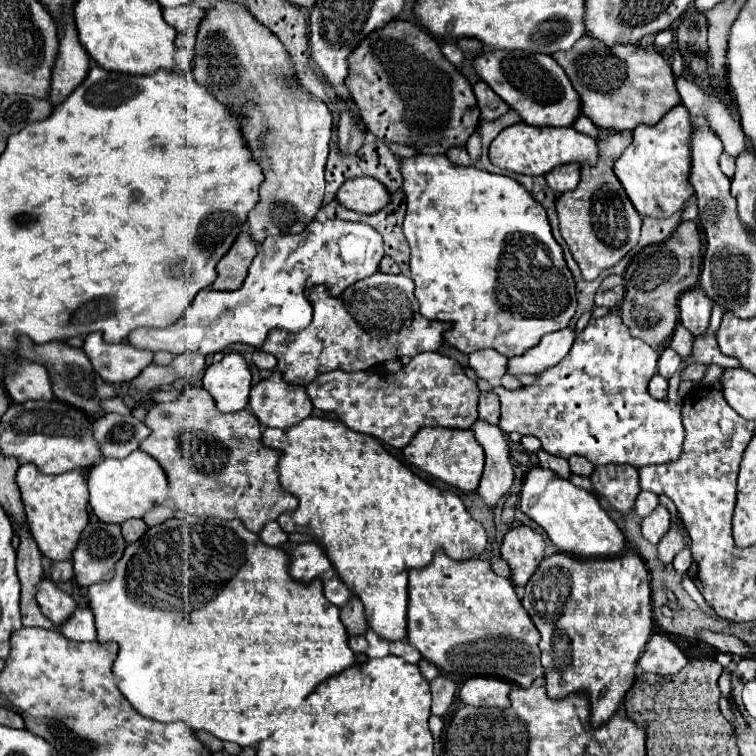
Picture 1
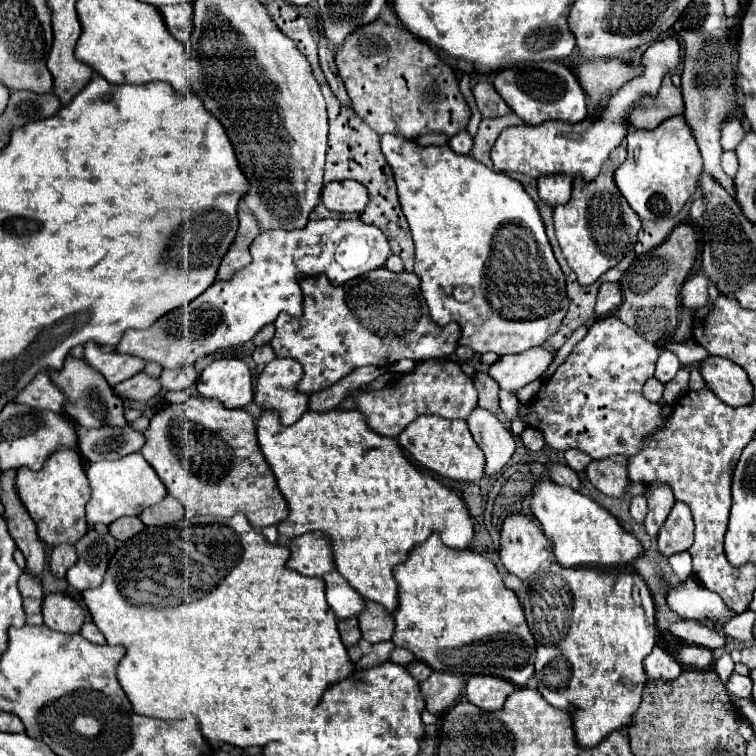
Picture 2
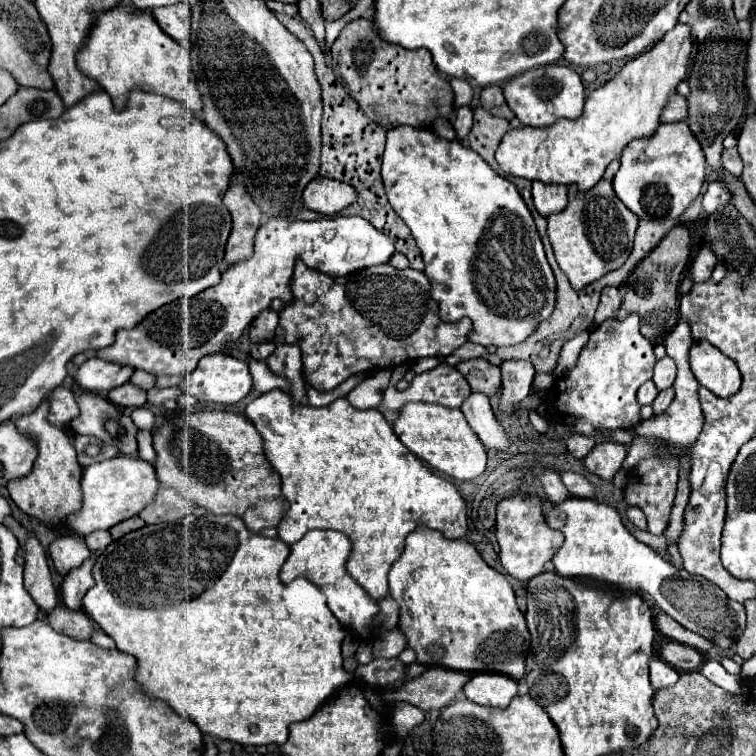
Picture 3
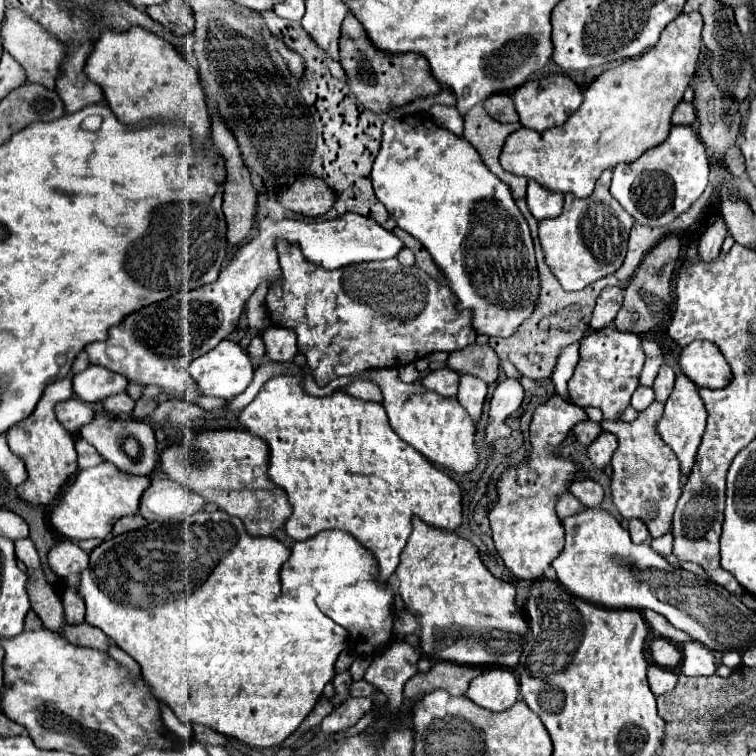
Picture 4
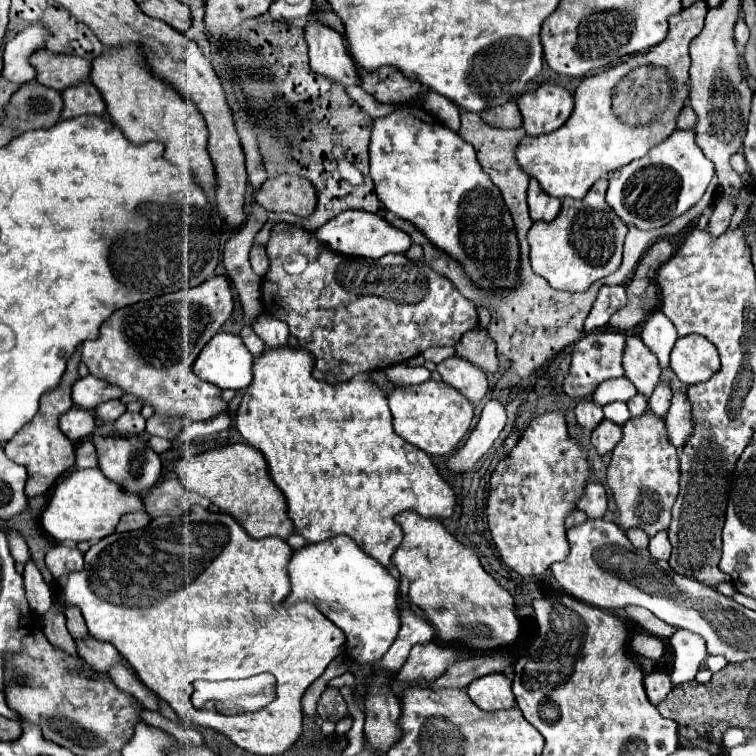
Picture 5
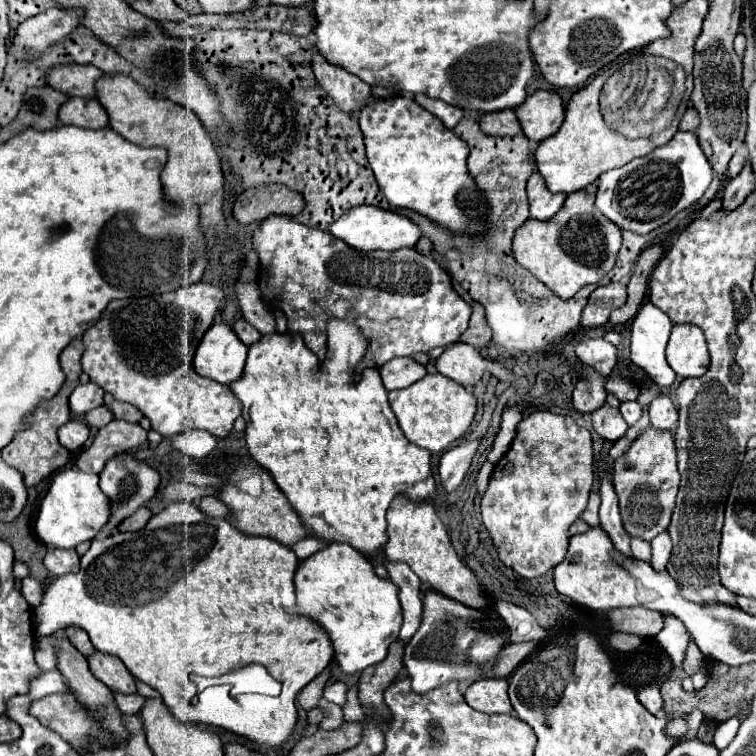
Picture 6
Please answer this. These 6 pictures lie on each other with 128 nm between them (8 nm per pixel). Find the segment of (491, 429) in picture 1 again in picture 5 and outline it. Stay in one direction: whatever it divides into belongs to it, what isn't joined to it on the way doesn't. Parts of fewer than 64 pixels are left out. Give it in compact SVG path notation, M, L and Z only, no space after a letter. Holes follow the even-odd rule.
M452 356L452 358L444 360L442 364L436 366L436 370L440 372L440 376L446 384L456 388L472 404L480 402L484 398L484 394L488 392L486 374L478 366L466 362L458 356Z

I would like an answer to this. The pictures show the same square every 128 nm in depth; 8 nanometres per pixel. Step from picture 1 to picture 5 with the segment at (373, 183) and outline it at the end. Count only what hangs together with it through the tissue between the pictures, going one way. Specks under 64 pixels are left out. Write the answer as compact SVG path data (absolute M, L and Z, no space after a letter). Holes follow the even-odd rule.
M282 174L266 180L254 194L254 200L268 212L292 212L296 216L310 216L316 208L316 190L310 180L302 176Z

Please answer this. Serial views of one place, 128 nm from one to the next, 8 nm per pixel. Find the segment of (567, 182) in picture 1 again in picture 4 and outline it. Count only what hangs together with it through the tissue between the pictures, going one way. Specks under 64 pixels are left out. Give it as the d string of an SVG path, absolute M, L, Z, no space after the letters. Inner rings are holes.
M536 180L528 182L528 206L536 220L544 218L556 218L562 212L564 206L564 194L562 192L548 192L548 188L536 184Z

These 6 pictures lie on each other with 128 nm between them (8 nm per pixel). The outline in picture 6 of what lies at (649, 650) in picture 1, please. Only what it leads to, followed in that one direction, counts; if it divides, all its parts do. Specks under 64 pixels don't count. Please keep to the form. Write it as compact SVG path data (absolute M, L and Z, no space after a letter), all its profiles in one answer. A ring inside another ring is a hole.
M658 684L642 688L638 692L638 698L648 712L652 712L654 716L662 716L662 696L660 696L660 686Z

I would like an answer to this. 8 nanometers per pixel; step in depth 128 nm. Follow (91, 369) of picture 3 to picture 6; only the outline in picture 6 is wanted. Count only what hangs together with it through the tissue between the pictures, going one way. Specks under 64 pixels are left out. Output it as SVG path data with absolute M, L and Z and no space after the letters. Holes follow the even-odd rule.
M94 382L80 384L70 394L70 410L74 414L78 414L78 416L84 416L86 412L90 412L92 408L100 406L102 402L104 402L104 390Z

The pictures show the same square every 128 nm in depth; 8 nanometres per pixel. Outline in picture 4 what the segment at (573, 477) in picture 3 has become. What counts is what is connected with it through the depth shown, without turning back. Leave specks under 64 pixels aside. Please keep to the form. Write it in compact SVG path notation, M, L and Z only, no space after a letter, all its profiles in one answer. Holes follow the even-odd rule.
M582 478L582 480L574 480L568 488L584 506L588 508L594 508L594 506L600 506L602 498L604 498L604 492L602 492L602 486L590 478Z

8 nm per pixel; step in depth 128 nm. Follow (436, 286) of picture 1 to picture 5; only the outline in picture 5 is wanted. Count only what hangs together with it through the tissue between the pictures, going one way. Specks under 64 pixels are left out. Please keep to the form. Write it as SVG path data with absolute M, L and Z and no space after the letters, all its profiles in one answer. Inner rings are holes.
M408 108L374 120L370 140L370 176L386 210L412 222L424 236L452 260L456 260L472 284L480 290L512 290L520 284L520 246L514 220L500 190L478 164L472 144L438 122L422 108Z

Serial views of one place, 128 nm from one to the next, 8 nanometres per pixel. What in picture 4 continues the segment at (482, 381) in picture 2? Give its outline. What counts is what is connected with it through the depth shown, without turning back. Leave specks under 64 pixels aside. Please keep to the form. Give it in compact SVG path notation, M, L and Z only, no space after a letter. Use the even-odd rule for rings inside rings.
M472 344L464 350L456 350L448 358L448 366L458 374L472 374L484 382L496 382L498 370L498 356L490 346Z

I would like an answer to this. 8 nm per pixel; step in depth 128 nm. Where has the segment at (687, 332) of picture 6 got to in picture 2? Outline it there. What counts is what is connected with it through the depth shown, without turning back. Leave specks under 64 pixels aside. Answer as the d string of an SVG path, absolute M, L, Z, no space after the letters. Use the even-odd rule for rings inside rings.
M710 356L700 368L706 386L728 406L748 406L754 400L754 388L748 374L734 362Z

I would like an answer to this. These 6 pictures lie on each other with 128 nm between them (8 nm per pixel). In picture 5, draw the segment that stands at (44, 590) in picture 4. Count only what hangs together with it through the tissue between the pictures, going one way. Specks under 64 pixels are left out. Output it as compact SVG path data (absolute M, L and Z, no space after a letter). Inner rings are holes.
M52 606L44 616L44 626L42 626L42 632L44 636L58 648L62 648L64 652L76 656L76 644L74 644L74 638L70 636L68 628L66 628L66 618L64 618L64 612L58 608L58 606Z

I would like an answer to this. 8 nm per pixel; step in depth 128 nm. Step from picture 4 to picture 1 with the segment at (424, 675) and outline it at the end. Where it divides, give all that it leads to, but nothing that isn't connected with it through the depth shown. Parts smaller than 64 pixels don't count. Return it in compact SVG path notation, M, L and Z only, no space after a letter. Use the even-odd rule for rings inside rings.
M438 676L430 682L430 688L432 688L432 714L444 716L454 702L456 684L446 676Z

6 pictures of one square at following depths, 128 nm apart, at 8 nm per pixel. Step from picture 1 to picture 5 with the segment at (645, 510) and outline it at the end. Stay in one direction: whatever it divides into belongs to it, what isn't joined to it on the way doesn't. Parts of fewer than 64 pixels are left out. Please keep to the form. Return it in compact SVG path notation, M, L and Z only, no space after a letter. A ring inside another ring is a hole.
M630 528L630 530L626 530L626 536L636 548L648 548L648 534L644 530Z

